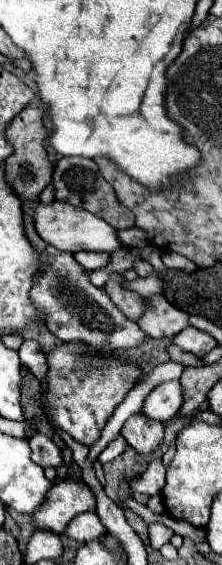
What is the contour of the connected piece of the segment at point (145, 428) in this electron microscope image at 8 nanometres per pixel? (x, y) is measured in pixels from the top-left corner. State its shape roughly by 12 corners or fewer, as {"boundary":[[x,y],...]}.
{"boundary":[[132,415],[122,435],[138,453],[152,453],[164,425]]}

